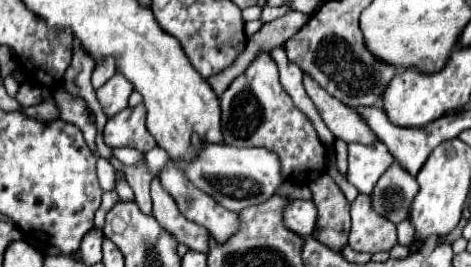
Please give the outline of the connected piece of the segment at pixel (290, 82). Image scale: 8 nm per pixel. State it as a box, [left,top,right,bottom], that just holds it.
[271,48,335,146]

